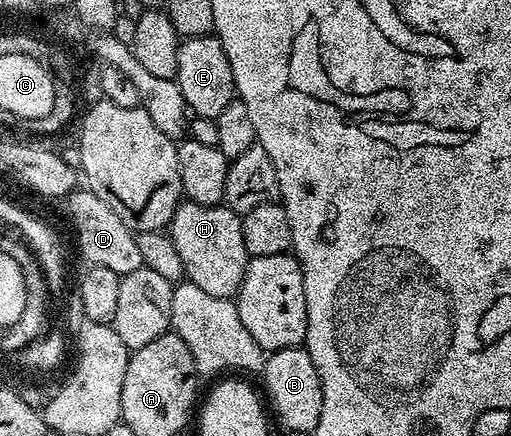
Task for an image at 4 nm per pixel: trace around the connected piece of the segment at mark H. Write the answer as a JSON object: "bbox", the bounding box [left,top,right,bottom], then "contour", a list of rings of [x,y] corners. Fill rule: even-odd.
{"bbox":[169,200,249,299],"contour":[[[188,200],[179,204],[169,232],[173,247],[177,247],[177,252],[181,254],[183,277],[190,284],[218,297],[231,299],[238,294],[249,260],[245,251],[245,239],[241,235],[242,222],[242,216],[224,204],[201,207]]]}

